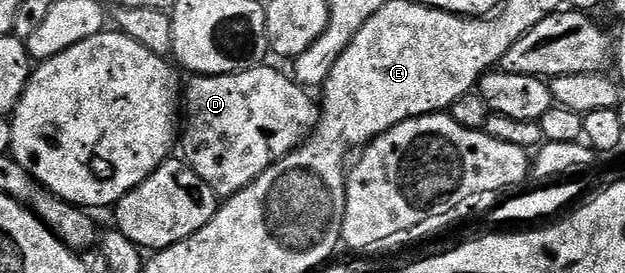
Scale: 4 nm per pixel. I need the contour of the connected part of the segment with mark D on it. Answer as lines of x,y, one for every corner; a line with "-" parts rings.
268,67
251,68
225,76
196,74
183,89
186,115
182,120
182,159
192,167
194,174
198,174
198,178
202,178
202,182
206,182
206,186
210,186
210,190
216,192
217,197
227,198
250,186
250,182
258,179
271,164
286,158
309,139
320,121
317,101
312,101
313,93
297,84
287,71
279,72

